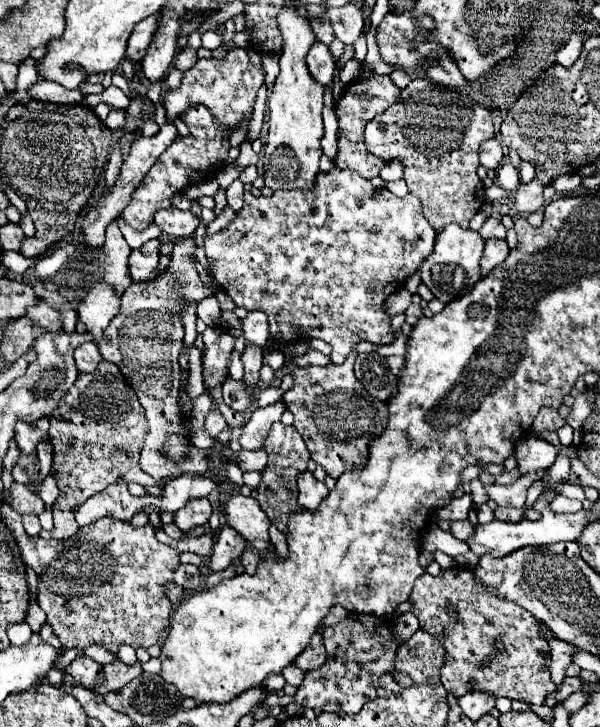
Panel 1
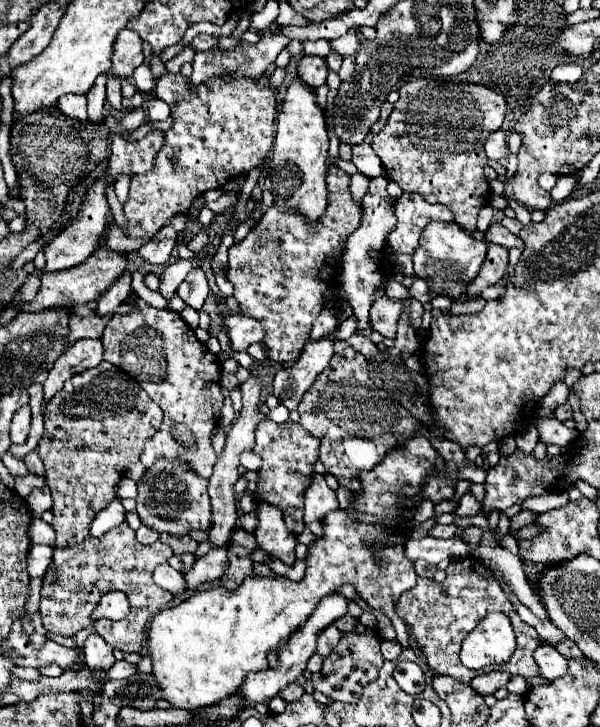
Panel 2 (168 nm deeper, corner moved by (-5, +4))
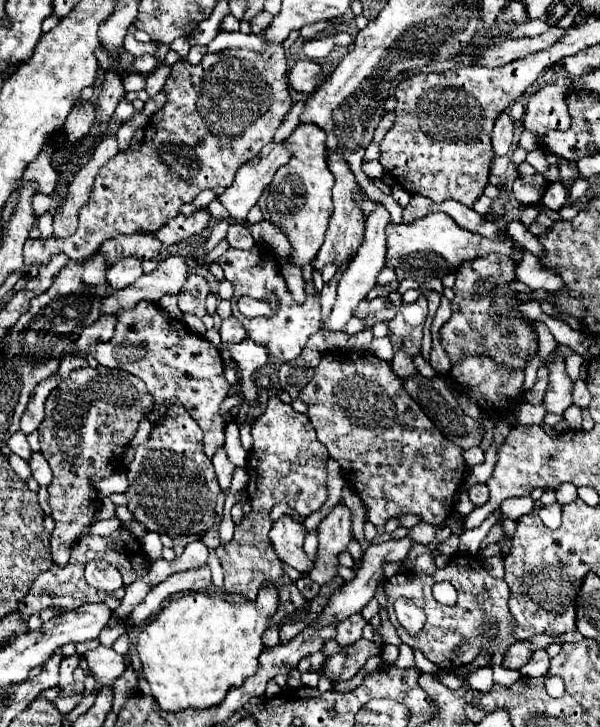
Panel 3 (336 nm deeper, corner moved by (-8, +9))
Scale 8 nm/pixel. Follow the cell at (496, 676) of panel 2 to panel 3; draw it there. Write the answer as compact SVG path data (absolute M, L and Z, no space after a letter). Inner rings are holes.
M531 636L527 640L521 640L521 642L515 642L507 654L505 654L505 660L503 660L503 666L507 668L513 668L513 670L519 670L525 662L529 662L529 654L535 652L535 648L547 648L551 644L559 642L559 638L549 638L549 636Z

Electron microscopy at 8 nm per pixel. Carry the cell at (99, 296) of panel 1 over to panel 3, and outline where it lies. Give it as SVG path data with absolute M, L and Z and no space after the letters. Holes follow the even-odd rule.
M123 258L123 262L115 262L115 266L107 268L107 282L113 290L127 288L143 274L143 266L137 258Z

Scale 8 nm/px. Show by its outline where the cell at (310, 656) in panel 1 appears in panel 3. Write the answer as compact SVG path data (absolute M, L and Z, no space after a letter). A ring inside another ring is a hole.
M351 614L351 618L343 620L337 624L337 642L341 646L347 646L347 644L353 644L361 638L361 630L365 626L365 618L361 614Z

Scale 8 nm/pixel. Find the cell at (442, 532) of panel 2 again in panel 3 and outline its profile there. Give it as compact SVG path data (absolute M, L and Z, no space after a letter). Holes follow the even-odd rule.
M419 522L417 526L413 526L413 528L409 530L407 536L409 536L413 542L417 542L417 544L429 544L429 542L435 540L435 532L437 532L435 526L429 526L429 524L425 524L425 522Z

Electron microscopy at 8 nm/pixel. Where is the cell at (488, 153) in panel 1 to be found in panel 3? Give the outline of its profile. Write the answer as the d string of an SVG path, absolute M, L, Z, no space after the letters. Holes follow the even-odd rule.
M503 112L503 114L495 120L493 134L491 134L493 152L495 152L497 156L509 154L509 148L511 148L511 142L513 142L513 134L515 134L513 120L511 120L511 116L509 116L507 112Z

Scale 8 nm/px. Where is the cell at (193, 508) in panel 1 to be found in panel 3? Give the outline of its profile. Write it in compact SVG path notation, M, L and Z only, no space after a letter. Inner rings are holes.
M169 406L149 440L139 444L127 466L127 508L139 524L157 534L203 534L215 524L215 502L221 492L211 460L203 452L203 434L183 406Z

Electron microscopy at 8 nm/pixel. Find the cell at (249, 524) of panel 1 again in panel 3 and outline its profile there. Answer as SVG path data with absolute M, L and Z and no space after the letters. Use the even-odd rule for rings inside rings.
M291 516L275 520L271 528L271 542L277 556L299 572L309 572L315 566L313 560L309 560L303 550L305 534L305 526L301 522L295 522Z

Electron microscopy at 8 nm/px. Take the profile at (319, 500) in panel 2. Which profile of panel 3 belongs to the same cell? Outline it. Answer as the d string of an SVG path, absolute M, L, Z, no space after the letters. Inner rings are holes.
M337 504L327 518L319 524L319 548L315 568L309 572L309 578L319 586L333 582L337 576L339 560L337 556L347 550L351 540L351 512L345 504Z

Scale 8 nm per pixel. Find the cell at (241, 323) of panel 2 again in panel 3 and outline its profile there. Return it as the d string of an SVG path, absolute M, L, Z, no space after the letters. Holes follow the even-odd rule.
M233 316L221 322L219 334L221 334L221 344L235 344L235 342L241 342L247 336L245 328L239 322L235 322Z

